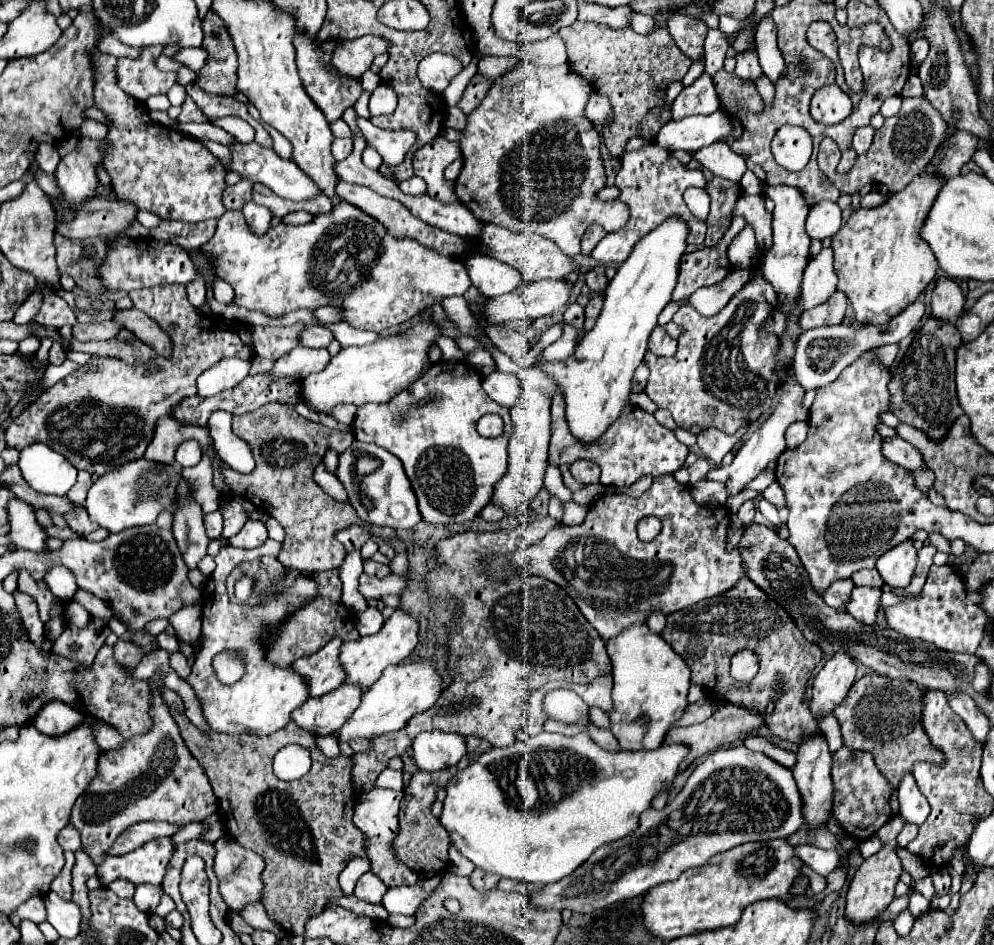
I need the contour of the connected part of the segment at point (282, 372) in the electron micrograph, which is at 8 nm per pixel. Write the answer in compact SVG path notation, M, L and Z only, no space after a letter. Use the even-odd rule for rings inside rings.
M295 347L287 355L279 357L271 367L271 377L291 377L291 379L305 379L311 373L319 373L329 363L327 349L307 349Z

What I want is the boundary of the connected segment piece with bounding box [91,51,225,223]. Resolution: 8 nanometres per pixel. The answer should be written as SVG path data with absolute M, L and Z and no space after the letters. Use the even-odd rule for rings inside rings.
M93 51L91 61L95 71L95 107L113 121L105 137L109 147L103 153L103 167L107 169L119 199L133 203L141 211L151 211L161 219L179 219L185 223L197 223L211 217L219 219L225 213L221 203L225 169L217 157L199 141L189 139L171 127L153 123L145 105L131 99L117 85L117 57Z

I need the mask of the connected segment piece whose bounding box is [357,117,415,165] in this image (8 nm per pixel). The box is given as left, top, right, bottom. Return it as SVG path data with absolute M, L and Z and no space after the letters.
M363 117L357 119L357 127L369 139L369 147L373 147L381 153L385 165L399 165L403 161L405 153L409 151L409 147L415 143L413 131L387 133Z

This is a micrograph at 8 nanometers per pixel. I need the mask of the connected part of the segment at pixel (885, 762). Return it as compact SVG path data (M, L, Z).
M869 673L853 683L847 699L835 709L835 717L841 727L843 743L855 751L867 751L873 755L877 769L881 775L893 785L891 793L891 811L899 815L897 787L903 775L913 771L917 761L927 763L943 763L945 755L937 747L931 745L925 729L923 729L923 687L911 683L909 679L891 679L887 675Z

